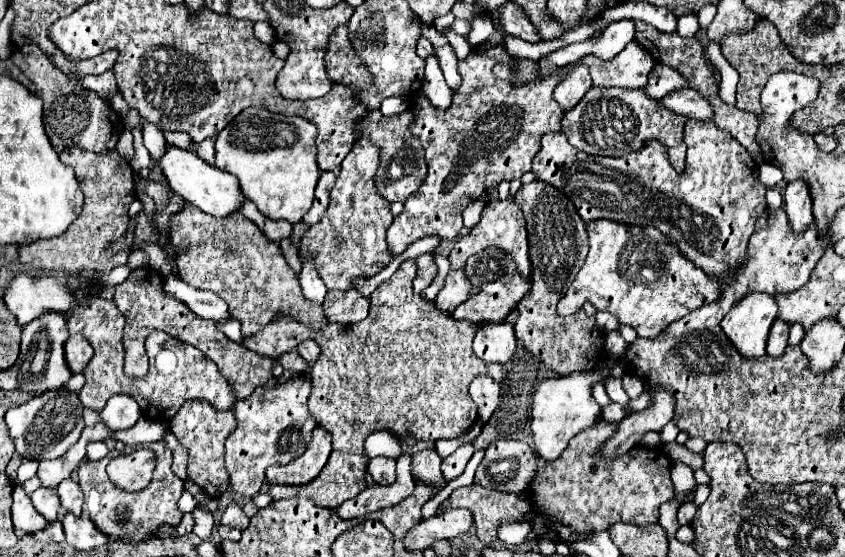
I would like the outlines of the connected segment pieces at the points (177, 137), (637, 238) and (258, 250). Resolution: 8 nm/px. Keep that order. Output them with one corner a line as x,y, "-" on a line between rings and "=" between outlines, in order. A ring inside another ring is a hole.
163,132
165,134
165,138
167,138
167,142
169,144
175,144
175,146
181,146
181,148
189,148
189,136
185,136
185,132
183,134
179,134
179,132
=
593,220
587,224
589,232
589,254
585,264
581,266
577,278
573,280
573,286
565,292
565,296
559,300
557,310
559,314
575,314
583,302
591,302
597,310
611,312
619,318
621,324
627,324
635,328
635,332
641,338
657,338
671,322
683,318
685,314
711,304
719,298
721,286
715,278
709,278
701,268
697,268
693,262
689,262
675,244
667,240
657,228
653,226
627,226
611,220
=
187,204
187,212
175,216
175,244
181,242
187,242
189,246
187,252
175,260
181,280
187,280
187,284
199,290
211,290
225,300
231,318
241,322
243,336
259,332
275,318
275,314
291,314
291,318
313,330
325,328
327,318
321,304
309,302
301,294
299,278
285,262
279,246
265,238
265,234
245,216
239,220
219,220

